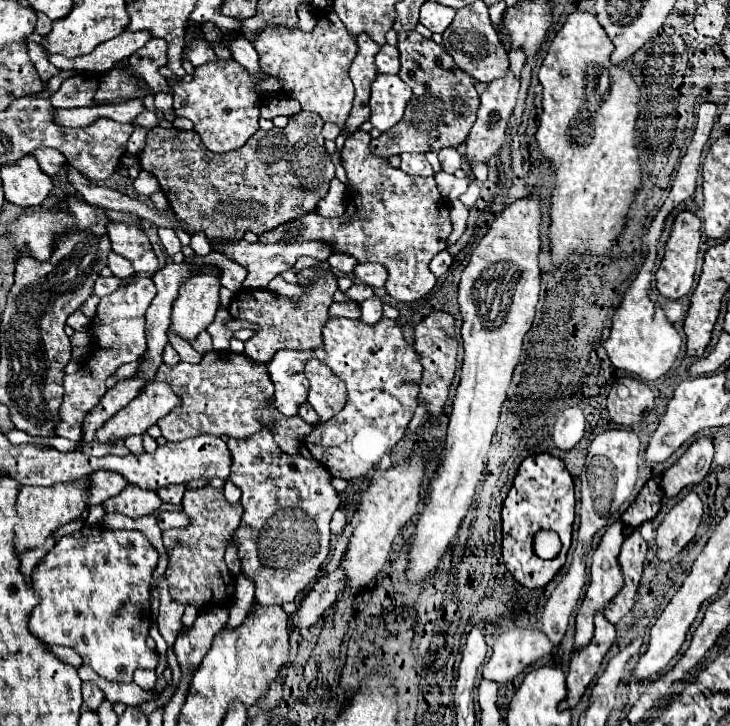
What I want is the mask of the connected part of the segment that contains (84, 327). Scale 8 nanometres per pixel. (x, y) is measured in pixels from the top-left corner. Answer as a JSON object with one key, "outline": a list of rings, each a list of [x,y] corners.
{"outline":[[[76,311],[76,313],[72,313],[72,315],[68,317],[66,325],[72,327],[74,331],[86,332],[91,326],[91,320],[88,319],[88,317],[84,317],[80,311]]]}

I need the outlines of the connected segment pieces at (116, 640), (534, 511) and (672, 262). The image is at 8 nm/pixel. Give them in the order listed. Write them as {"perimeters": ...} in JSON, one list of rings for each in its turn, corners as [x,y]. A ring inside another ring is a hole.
{"perimeters":[[[[84,527],[56,539],[56,545],[32,571],[32,587],[40,595],[40,605],[30,615],[30,631],[48,645],[72,647],[100,677],[130,683],[136,669],[156,669],[158,653],[146,647],[150,613],[152,573],[158,565],[158,551],[140,531],[114,531],[108,527]]],[[[548,453],[532,455],[522,461],[514,485],[502,507],[502,557],[508,571],[514,575],[518,583],[530,589],[538,589],[548,585],[554,575],[562,569],[566,561],[566,553],[570,549],[572,539],[572,523],[574,523],[574,483],[564,463],[558,457]],[[540,529],[552,529],[560,535],[560,557],[556,561],[540,561],[532,549],[532,539]]],[[[682,211],[672,225],[670,239],[666,243],[666,255],[656,271],[656,287],[666,299],[680,299],[690,293],[692,283],[694,283],[694,271],[696,271],[696,257],[698,257],[698,245],[700,245],[700,227],[702,221],[690,213]]]]}

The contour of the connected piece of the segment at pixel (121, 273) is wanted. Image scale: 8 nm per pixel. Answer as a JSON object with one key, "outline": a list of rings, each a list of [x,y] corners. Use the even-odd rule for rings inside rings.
{"outline":[[[110,253],[110,261],[108,261],[108,269],[120,277],[120,279],[126,279],[126,277],[132,277],[134,275],[134,269],[130,265],[130,261],[118,253]]]}

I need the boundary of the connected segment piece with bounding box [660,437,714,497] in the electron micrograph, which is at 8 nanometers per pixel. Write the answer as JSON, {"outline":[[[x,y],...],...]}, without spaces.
{"outline":[[[698,439],[694,441],[686,453],[676,461],[676,465],[672,465],[664,475],[662,475],[662,493],[666,497],[676,497],[680,495],[686,487],[698,485],[706,473],[710,471],[710,463],[712,463],[712,455],[714,455],[714,447],[710,439]]]}

